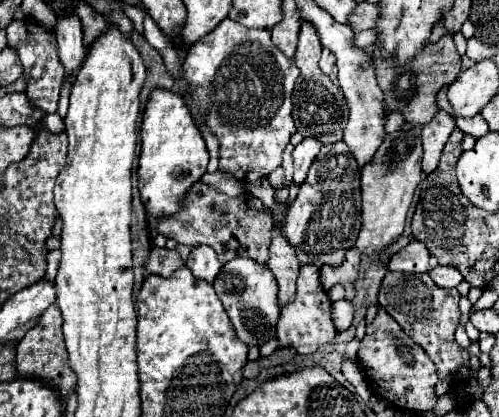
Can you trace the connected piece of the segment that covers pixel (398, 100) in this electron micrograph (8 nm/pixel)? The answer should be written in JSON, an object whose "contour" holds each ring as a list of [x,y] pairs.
{"contour":[[[445,35],[437,43],[425,45],[417,59],[407,63],[405,67],[395,67],[391,59],[379,61],[377,65],[377,81],[385,95],[385,109],[399,111],[405,115],[405,121],[411,125],[427,125],[439,111],[437,107],[437,93],[443,85],[451,85],[461,73],[461,57],[455,51],[453,37]]]}

